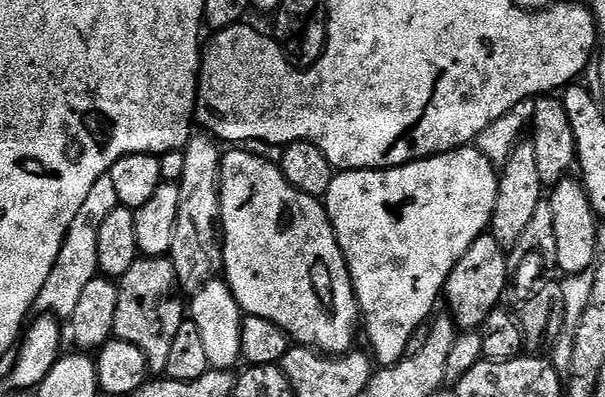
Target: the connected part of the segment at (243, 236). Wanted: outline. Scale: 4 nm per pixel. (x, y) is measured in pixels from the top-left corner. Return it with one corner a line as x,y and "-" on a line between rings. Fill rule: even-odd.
233,148
230,152
222,153
221,156
221,221
219,223
220,233
223,235
223,249
221,262
223,263
223,278
229,283
235,300
241,305
245,314
263,316
263,320
271,320
271,324
279,324
283,332
288,334
294,343
319,348
320,353
326,356
347,354
354,349
353,325
359,322
359,307
357,305
357,294
353,290
353,281
349,275
349,269
345,263
343,252
339,248
339,240
331,228
331,220
325,211
325,204
322,199
307,196
307,192
299,192
283,176
280,165
277,162
269,162
258,155
249,154
242,148

